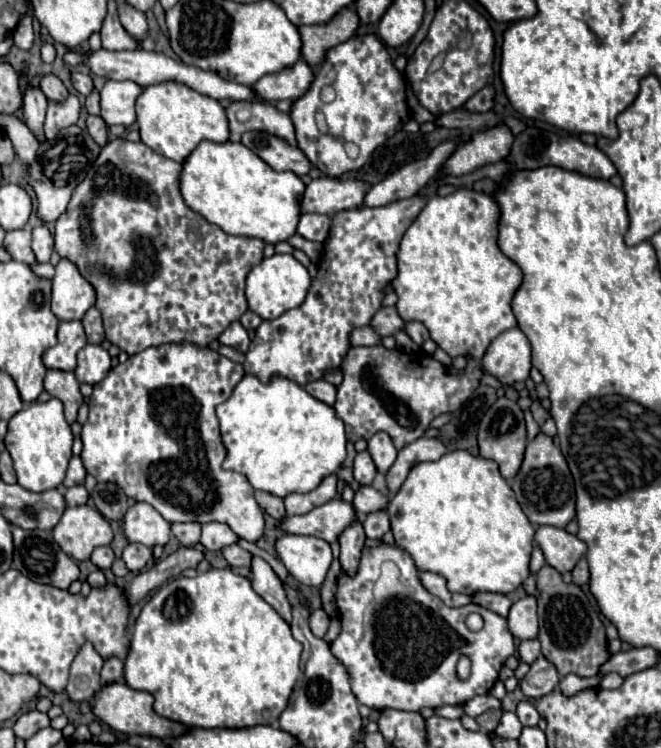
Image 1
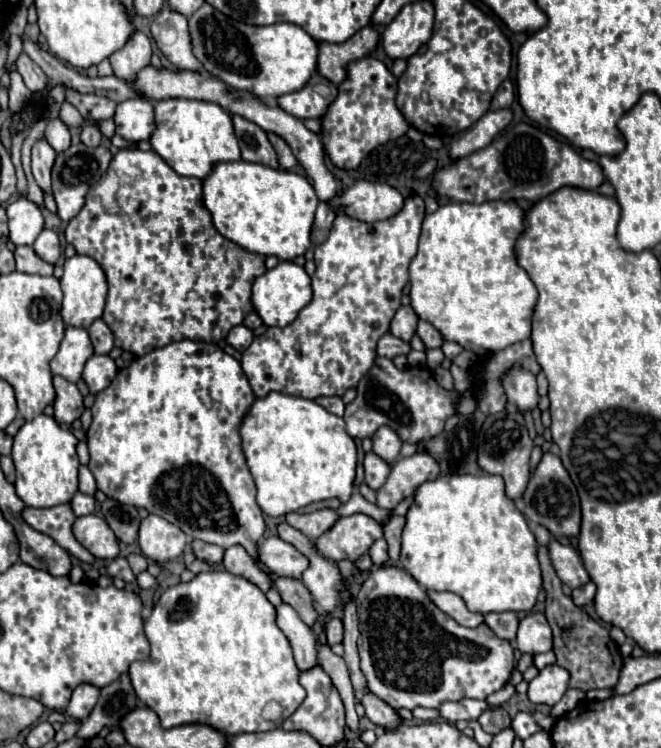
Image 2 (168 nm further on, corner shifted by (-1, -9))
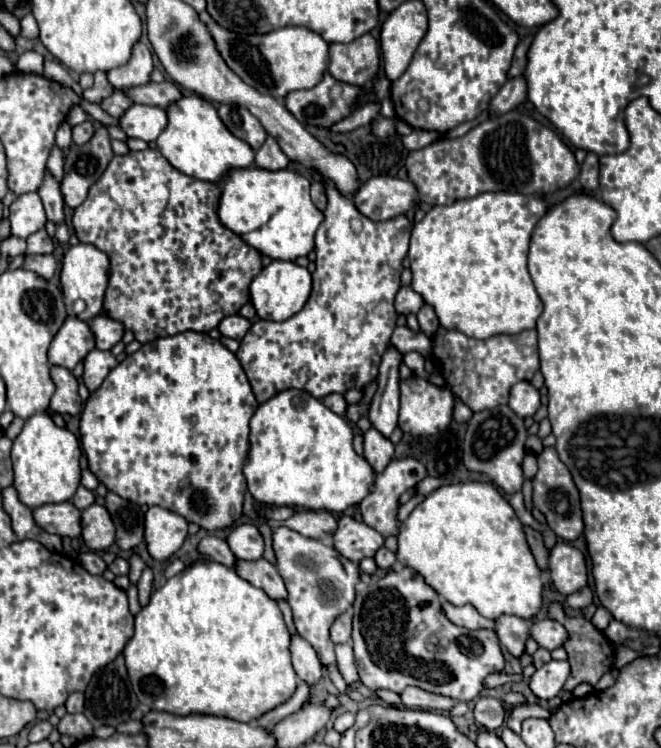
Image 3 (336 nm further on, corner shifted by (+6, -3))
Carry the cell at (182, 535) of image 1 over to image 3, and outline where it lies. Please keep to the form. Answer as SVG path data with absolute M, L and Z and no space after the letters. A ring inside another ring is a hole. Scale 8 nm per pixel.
M205 536L201 538L199 546L197 546L199 554L207 556L209 560L215 560L227 568L231 568L235 564L235 558L233 558L233 552L229 550L229 544L225 544L223 538L217 538L217 536Z

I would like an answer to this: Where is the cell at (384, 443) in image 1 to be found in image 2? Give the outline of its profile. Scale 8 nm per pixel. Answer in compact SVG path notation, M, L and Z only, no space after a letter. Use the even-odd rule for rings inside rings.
M380 426L374 432L372 442L374 442L374 452L380 454L380 458L384 458L386 462L392 464L398 458L402 440L400 440L400 436L390 426Z

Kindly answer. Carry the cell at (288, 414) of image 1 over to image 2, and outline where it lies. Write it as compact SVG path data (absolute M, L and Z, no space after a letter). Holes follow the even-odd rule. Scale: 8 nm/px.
M272 392L266 398L260 398L252 404L250 412L246 414L242 428L242 448L246 454L248 468L258 488L258 506L268 516L284 516L288 512L296 512L312 502L322 502L330 498L338 498L340 502L348 502L354 492L356 480L356 442L346 432L346 424L342 418L330 414L326 408L316 404L314 400L290 396L282 392Z

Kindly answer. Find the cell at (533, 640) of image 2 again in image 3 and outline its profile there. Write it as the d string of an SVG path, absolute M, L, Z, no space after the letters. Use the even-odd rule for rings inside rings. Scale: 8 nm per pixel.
M535 620L531 622L529 626L529 636L541 646L541 648L547 648L547 650L553 650L553 648L559 648L565 638L567 638L567 630L555 622L555 620Z

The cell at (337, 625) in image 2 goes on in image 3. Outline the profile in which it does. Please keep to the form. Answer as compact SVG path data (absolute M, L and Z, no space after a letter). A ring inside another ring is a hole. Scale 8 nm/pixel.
M351 610L349 612L343 612L335 622L333 622L333 628L329 630L331 634L331 640L335 644L339 642L347 642L351 638Z

